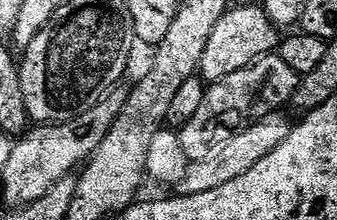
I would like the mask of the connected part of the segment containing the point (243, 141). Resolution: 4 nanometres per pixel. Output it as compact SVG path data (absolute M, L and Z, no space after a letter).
M277 112L266 116L261 122L228 137L211 158L191 163L180 182L179 193L183 196L198 196L202 192L214 192L214 188L222 188L225 184L230 184L230 180L238 180L238 176L250 172L250 168L254 168L258 160L266 160L266 156L270 156L270 152L274 152L274 148L278 148L278 144L282 144L286 136L290 136L294 122L286 115L287 113Z

